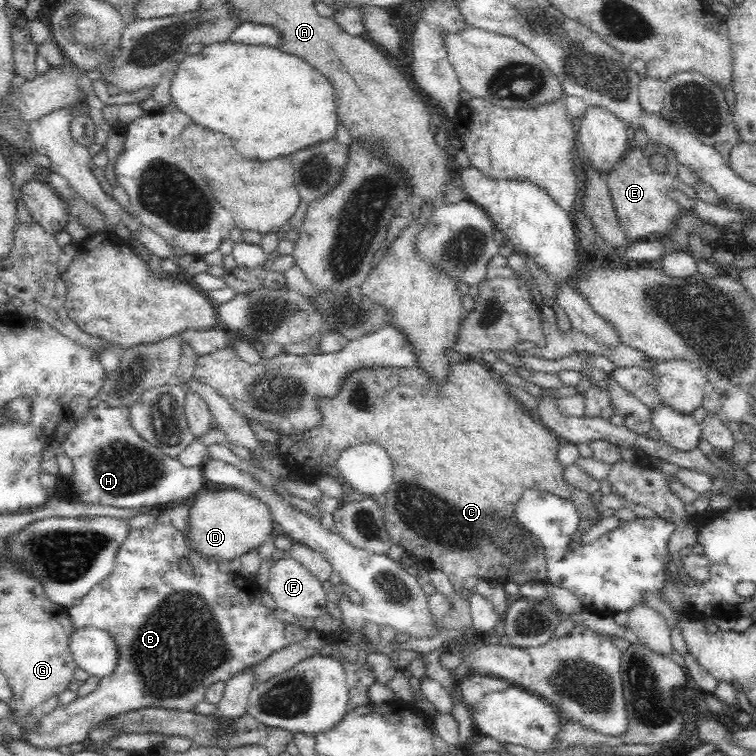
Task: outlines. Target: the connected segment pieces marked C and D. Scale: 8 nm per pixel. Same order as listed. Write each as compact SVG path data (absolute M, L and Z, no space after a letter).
M477 358L472 361L457 362L448 364L448 376L444 376L444 380L440 380L440 384L437 380L433 380L431 376L422 370L419 366L410 368L392 368L391 366L368 366L368 368L356 368L352 372L348 372L344 376L344 382L340 384L340 390L336 392L336 396L316 396L316 407L320 411L320 424L310 428L310 430L304 430L304 432L298 432L296 434L284 434L283 432L277 432L278 438L278 450L280 457L290 454L294 460L298 460L298 464L308 464L316 474L325 474L334 476L338 484L340 482L341 489L344 490L346 498L340 500L341 504L347 504L356 500L361 500L362 496L354 491L350 485L344 484L344 477L338 470L337 460L344 448L348 446L356 446L356 444L362 444L367 442L368 444L377 444L388 450L390 458L392 458L392 464L394 464L394 482L390 486L390 490L384 492L382 495L376 495L374 500L377 502L382 513L384 513L384 519L386 519L386 527L388 527L388 533L392 543L402 547L404 552L412 554L419 560L419 564L426 566L429 570L440 571L446 575L449 588L456 593L465 594L464 584L467 578L470 576L479 576L480 578L488 578L495 580L498 583L519 582L520 584L530 583L531 581L546 581L547 578L547 559L545 558L544 548L540 545L540 541L536 539L528 530L524 529L516 519L514 506L516 502L520 500L520 496L526 490L534 489L541 492L548 492L555 496L560 496L569 502L572 502L576 507L576 511L580 517L580 537L586 531L588 531L594 524L596 516L598 516L598 510L593 506L590 495L586 492L577 490L572 486L569 486L562 478L564 467L556 459L556 450L558 450L559 444L563 441L557 437L546 425L540 422L536 423L532 419L532 415L522 406L514 396L509 394L504 388L498 385L498 382L494 380L490 369L487 368Z
M239 489L199 491L190 508L190 528L186 531L190 547L204 559L229 560L242 557L273 536L270 508L258 498Z

